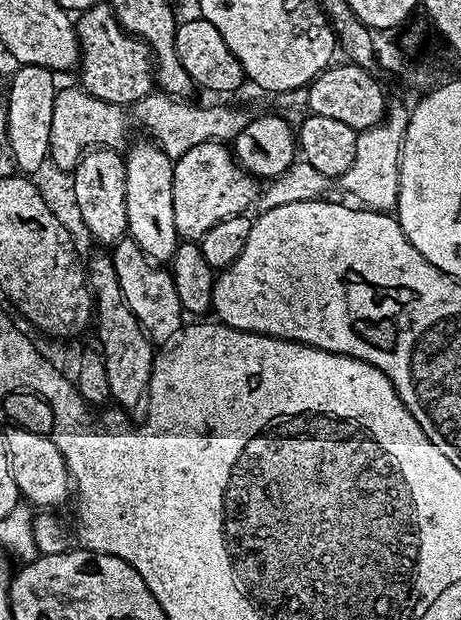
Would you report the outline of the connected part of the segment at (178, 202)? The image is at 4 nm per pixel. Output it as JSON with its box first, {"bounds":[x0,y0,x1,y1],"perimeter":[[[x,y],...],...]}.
{"bounds":[172,142,260,240],"perimeter":[[[221,142],[196,144],[174,162],[172,180],[172,209],[176,215],[176,232],[179,239],[197,240],[228,216],[246,214],[255,205],[260,186],[253,174],[247,174],[238,165],[231,147]]]}

